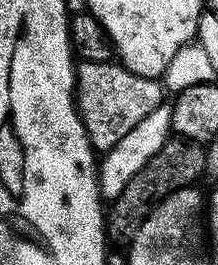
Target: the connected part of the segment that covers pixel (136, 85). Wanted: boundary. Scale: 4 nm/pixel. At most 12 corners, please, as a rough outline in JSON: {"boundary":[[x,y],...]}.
{"boundary":[[82,61],[76,104],[95,150],[164,104],[156,77]]}

